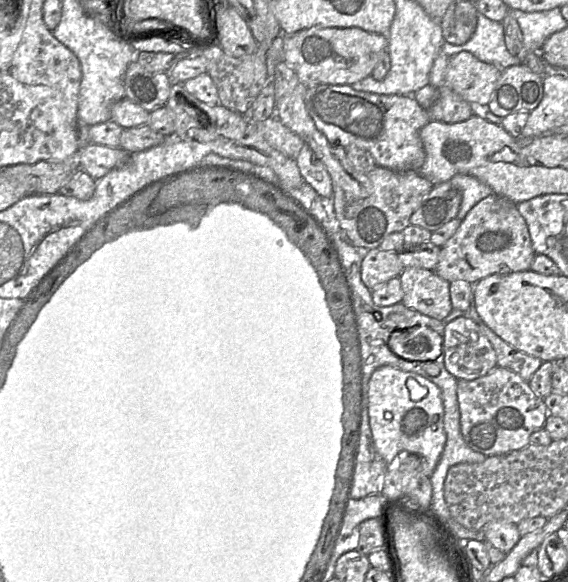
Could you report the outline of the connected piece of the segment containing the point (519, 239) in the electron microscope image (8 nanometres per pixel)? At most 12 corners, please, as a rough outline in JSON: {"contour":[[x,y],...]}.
{"contour":[[492,193],[440,247],[434,272],[475,284],[529,270],[517,204]]}

